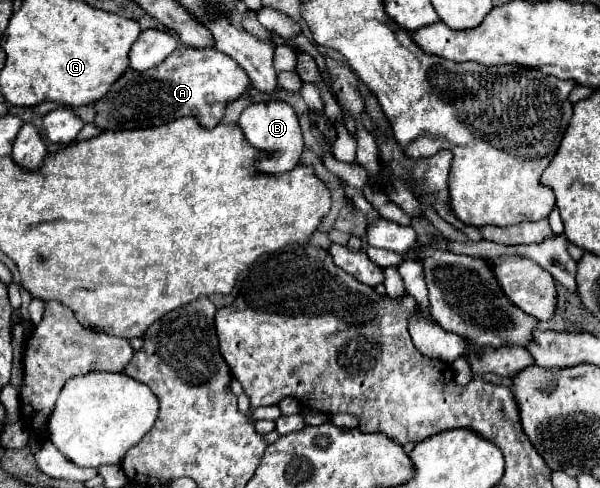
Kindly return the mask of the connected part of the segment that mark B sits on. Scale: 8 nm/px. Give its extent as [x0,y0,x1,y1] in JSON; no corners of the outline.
[237,99,303,173]

